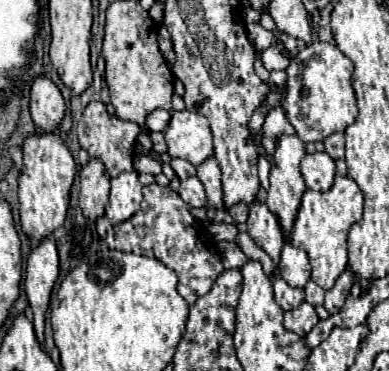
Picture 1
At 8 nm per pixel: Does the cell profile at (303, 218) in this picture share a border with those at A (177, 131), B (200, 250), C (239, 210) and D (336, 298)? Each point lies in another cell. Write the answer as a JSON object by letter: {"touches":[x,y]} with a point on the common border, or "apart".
{"A":"apart","B":"apart","C":"apart","D":{"touches":[336,278]}}

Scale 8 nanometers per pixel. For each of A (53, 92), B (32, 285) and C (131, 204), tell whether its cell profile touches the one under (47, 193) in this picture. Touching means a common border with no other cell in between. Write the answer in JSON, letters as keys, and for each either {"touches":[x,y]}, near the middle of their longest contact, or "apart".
{"A":{"touches":[47,133]},"B":{"touches":[43,239]},"C":"apart"}

